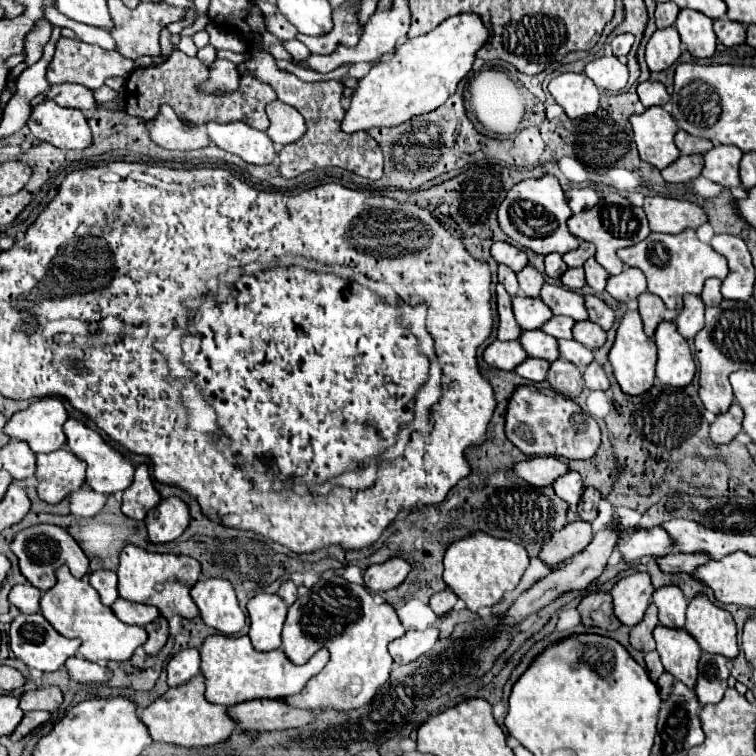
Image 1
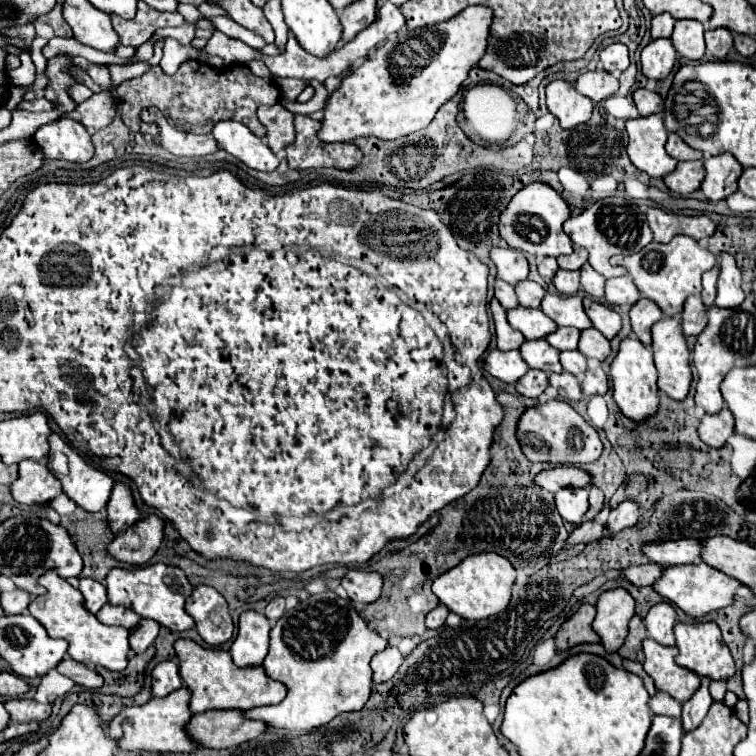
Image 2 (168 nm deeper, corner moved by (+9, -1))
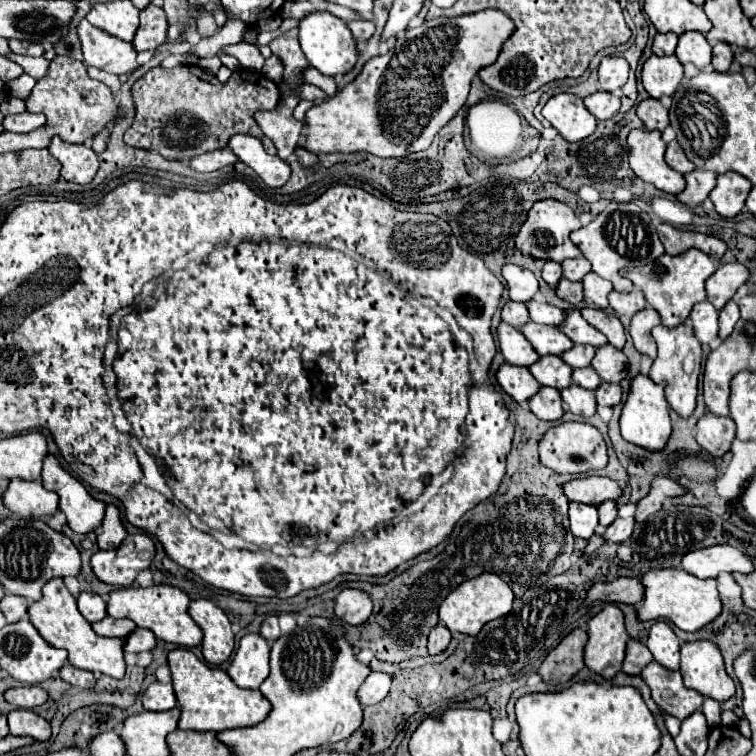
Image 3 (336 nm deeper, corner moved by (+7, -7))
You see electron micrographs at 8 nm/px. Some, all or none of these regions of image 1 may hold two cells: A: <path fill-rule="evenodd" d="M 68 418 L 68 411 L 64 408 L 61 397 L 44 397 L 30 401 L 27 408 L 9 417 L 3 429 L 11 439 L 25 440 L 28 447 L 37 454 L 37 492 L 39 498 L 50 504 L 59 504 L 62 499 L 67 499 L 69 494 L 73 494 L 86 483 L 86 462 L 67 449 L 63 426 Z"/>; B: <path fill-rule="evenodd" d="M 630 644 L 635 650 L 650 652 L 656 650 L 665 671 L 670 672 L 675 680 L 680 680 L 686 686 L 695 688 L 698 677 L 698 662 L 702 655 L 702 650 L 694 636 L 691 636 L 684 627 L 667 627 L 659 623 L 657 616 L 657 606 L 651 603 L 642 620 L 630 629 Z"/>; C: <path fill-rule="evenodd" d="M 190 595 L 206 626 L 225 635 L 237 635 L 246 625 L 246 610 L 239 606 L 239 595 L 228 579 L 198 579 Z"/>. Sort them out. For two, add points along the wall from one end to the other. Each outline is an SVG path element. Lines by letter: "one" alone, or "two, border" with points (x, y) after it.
A: two, border (66, 447), (40, 452), (37, 455)
B: two, border (659, 623), (652, 630), (655, 649)
C: one

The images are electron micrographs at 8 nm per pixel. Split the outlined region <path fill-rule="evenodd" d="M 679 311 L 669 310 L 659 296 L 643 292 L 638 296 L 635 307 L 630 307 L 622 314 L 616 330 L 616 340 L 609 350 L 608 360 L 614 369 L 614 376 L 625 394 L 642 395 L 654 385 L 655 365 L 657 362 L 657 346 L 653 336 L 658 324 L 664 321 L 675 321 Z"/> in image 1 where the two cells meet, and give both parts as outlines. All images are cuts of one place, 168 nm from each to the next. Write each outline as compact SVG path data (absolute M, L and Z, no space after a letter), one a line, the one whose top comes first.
M643 292L635 302L635 308L640 312L644 333L653 337L658 324L664 321L675 321L679 311L669 310L659 296Z
M630 307L622 314L620 324L616 330L616 340L609 350L608 360L614 369L614 376L625 394L631 396L642 395L654 385L655 365L657 362L657 346L653 337L644 333L640 312L635 307Z

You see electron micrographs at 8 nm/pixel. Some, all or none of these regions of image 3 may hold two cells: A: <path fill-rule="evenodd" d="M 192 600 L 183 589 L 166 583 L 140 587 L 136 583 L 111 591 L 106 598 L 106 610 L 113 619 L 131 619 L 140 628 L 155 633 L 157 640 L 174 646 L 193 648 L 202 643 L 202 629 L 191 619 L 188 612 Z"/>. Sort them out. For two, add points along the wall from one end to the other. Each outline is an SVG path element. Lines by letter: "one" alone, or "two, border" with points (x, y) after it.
A: one

